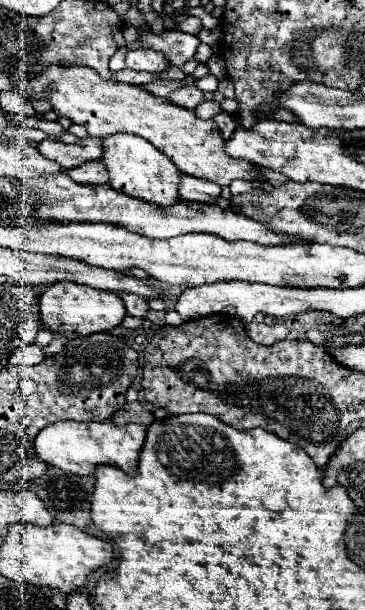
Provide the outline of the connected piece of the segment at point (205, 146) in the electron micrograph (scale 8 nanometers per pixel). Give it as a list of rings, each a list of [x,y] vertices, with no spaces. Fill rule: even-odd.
[[[50,67],[42,73],[42,77],[30,79],[28,89],[36,99],[50,101],[58,115],[68,117],[72,123],[84,125],[90,137],[104,139],[114,133],[132,133],[144,137],[158,151],[168,155],[170,161],[186,175],[214,181],[220,187],[228,187],[234,179],[266,181],[258,165],[226,157],[226,149],[222,149],[224,139],[214,119],[198,119],[194,111],[172,105],[162,97],[154,97],[138,85],[102,79],[90,67]]]

